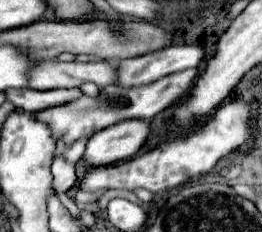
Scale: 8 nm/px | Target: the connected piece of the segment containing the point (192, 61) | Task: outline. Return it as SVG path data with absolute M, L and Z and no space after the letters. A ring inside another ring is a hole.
M172 45L164 51L154 51L148 55L138 55L136 59L124 59L116 67L118 87L140 87L154 83L166 75L198 67L204 49L198 45Z

